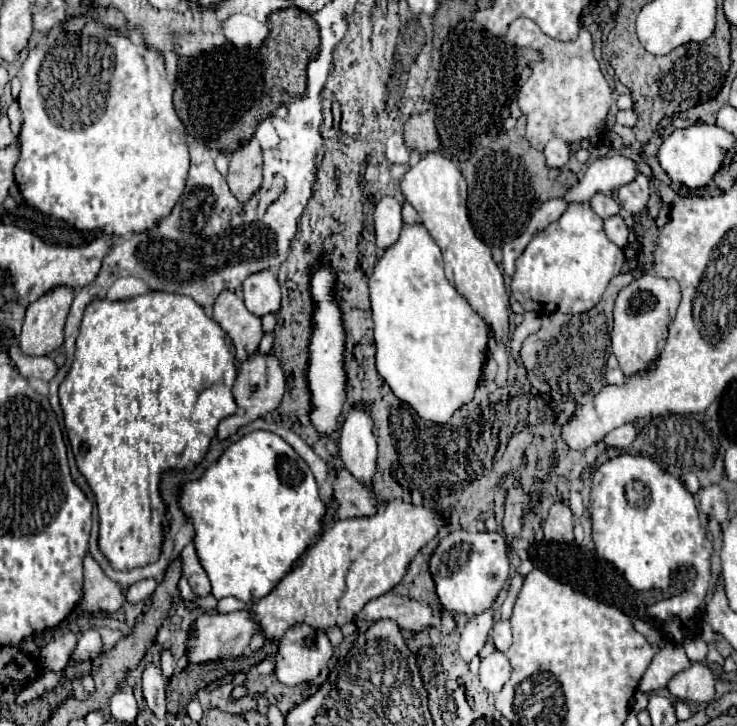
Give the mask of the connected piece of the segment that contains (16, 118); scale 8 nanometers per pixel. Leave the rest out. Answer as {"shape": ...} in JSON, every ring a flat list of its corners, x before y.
{"shape":[[13,100,11,106,9,106,9,120,11,120,11,130,18,136,21,130,21,122,23,122,23,116,21,116,21,108,19,108,18,100]]}

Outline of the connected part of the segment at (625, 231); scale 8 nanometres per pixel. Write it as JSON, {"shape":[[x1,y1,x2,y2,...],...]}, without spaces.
{"shape":[[609,216,603,220,605,226,605,234,611,242,615,242,619,248,623,248,623,244,627,244,627,236,629,236,629,228,625,226,621,216]]}

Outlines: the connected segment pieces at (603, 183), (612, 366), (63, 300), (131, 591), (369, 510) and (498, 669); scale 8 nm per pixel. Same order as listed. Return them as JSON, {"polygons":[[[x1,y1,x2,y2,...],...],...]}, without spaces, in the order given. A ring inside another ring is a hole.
{"polygons":[[[621,154,597,158,593,164,587,166,585,176,565,192,563,200,567,204,577,204,577,202,585,204,597,192,611,192,629,184,631,180,635,180,637,174,639,166,631,158,625,158]],[[611,354,609,360,607,360,607,370,605,370,605,380,607,384,623,384,625,382,625,376,623,372,619,370,619,364,617,364,617,358]],[[53,288,27,308,21,332,21,350,27,356,45,356,63,344,63,326,73,302,73,290]],[[145,579,133,584,126,592,126,600,131,604,136,604,152,594,159,583,159,579]],[[345,468,331,472,333,472,333,498,337,502,339,518,373,516,377,512,371,488,363,488,363,484,359,484,359,480,355,480]],[[493,652,487,658,481,660,479,666,479,680,481,686,493,694,497,694,503,684,509,680,511,674,511,666,509,666,509,658,503,652]]]}

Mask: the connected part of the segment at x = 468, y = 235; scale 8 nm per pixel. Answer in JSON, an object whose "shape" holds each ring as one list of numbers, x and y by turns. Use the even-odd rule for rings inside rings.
{"shape":[[425,154,409,172,403,176,401,190,407,202,421,216,423,226,431,238,439,244,445,258,447,280,455,290,469,302,469,306,485,320,493,330,495,340,505,346,511,334,509,328,509,292,505,286,503,272,491,258,491,250,475,236,475,230,467,216,467,184,459,168,443,158,441,154]]}

